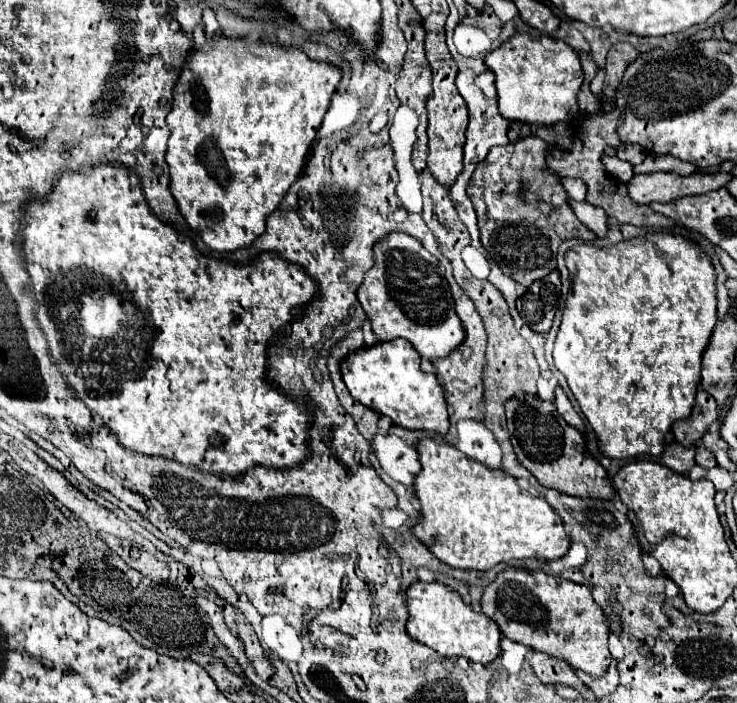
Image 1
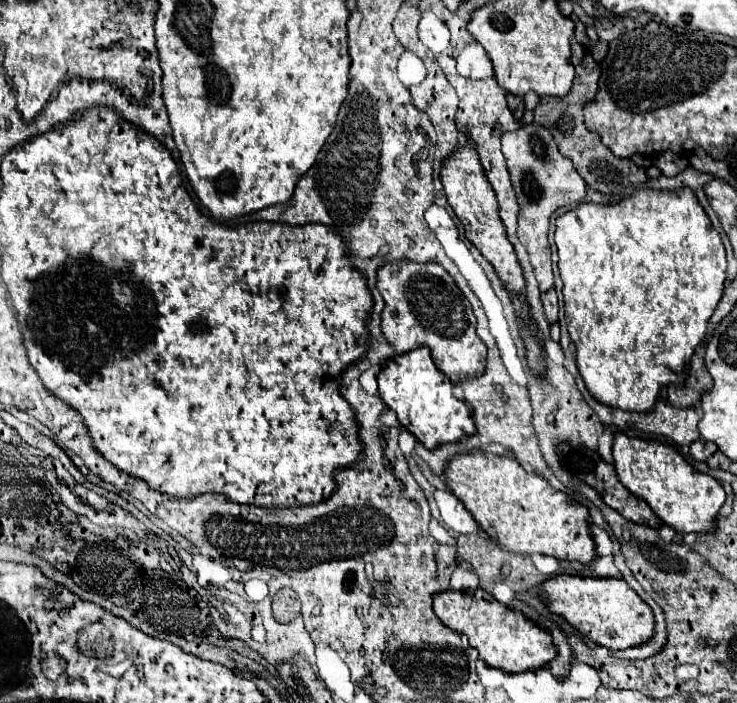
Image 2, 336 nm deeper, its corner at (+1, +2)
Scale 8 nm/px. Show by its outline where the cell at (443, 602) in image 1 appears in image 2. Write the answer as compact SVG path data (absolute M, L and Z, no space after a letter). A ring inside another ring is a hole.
M485 589L471 591L443 591L435 595L433 609L443 625L469 637L471 647L479 651L479 657L489 665L507 673L521 673L527 669L541 669L557 657L551 633L535 625L521 611L501 605Z

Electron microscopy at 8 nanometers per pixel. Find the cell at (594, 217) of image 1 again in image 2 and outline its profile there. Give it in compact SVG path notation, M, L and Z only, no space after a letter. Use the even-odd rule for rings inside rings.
M523 125L515 131L507 131L501 139L503 143L503 155L507 159L507 167L511 173L511 183L517 191L519 199L519 241L525 245L529 259L533 263L539 289L549 291L553 289L553 269L551 269L551 247L547 241L549 231L549 217L561 209L571 207L575 203L581 203L587 191L585 181L575 171L571 159L563 157L557 149L557 143L553 141L553 135L541 127L541 125Z

